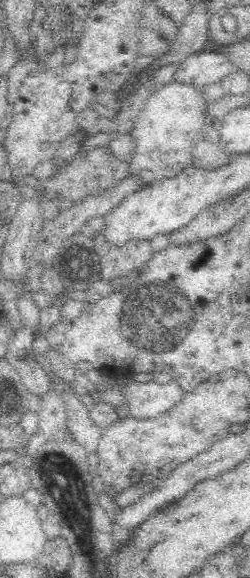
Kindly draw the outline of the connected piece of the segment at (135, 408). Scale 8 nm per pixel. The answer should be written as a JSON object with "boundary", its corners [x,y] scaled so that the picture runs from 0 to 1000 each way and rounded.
{"boundary":[[[516,656],[512,664],[484,673],[508,687],[512,716],[528,716],[536,723],[560,723],[560,727],[604,725],[680,709],[740,683],[728,670],[688,657],[668,663],[620,663],[616,659],[568,663]]]}

